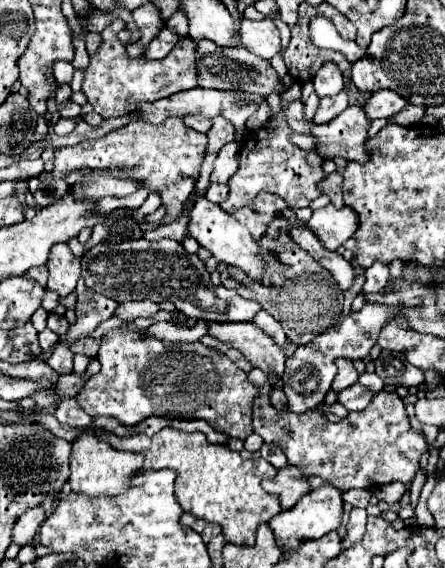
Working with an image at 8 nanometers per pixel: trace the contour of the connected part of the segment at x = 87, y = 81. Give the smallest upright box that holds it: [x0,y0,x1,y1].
[82,18,196,118]

